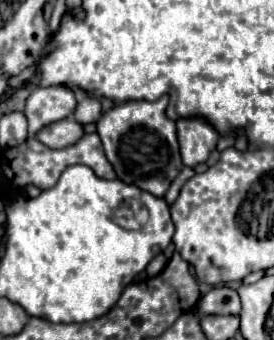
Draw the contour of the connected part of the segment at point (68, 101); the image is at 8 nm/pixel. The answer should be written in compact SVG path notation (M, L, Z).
M49 86L35 88L25 106L25 116L29 122L29 136L37 136L37 132L57 120L63 120L73 114L77 106L73 90L65 86Z

